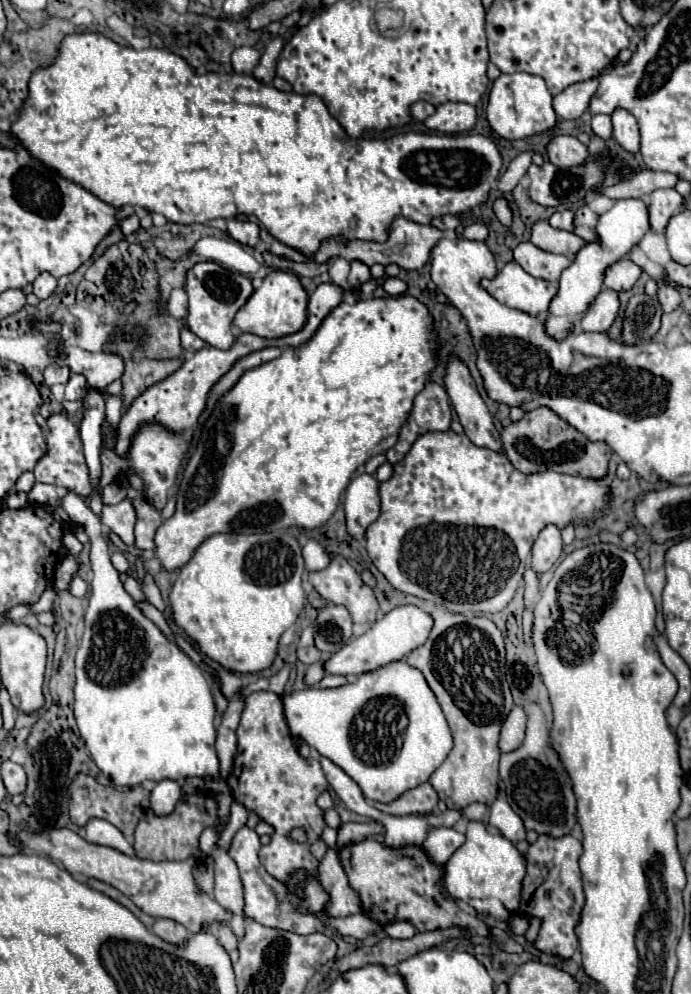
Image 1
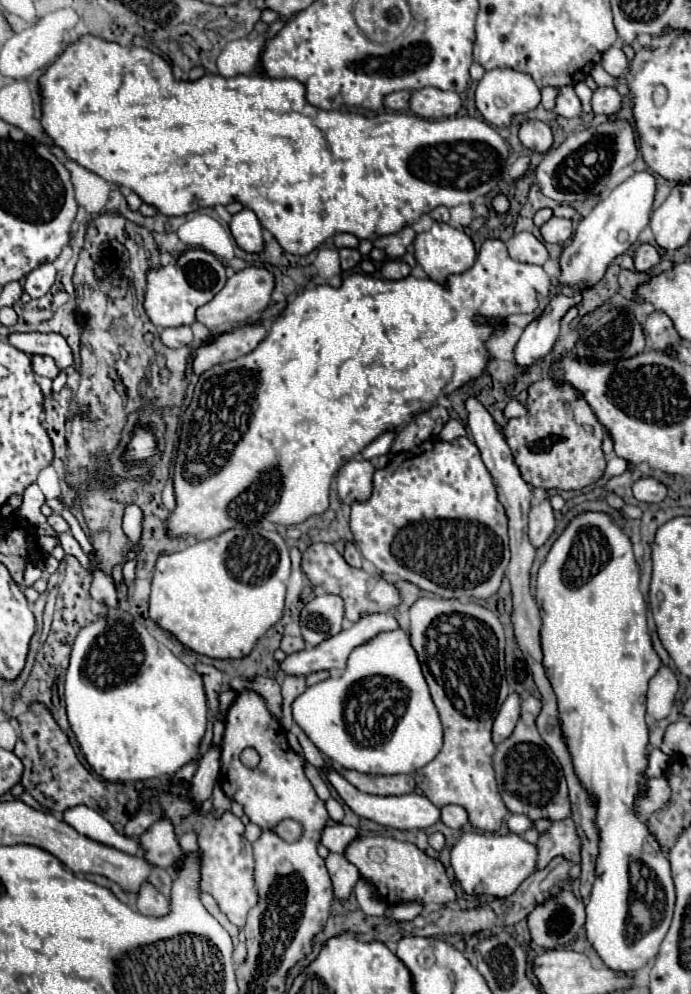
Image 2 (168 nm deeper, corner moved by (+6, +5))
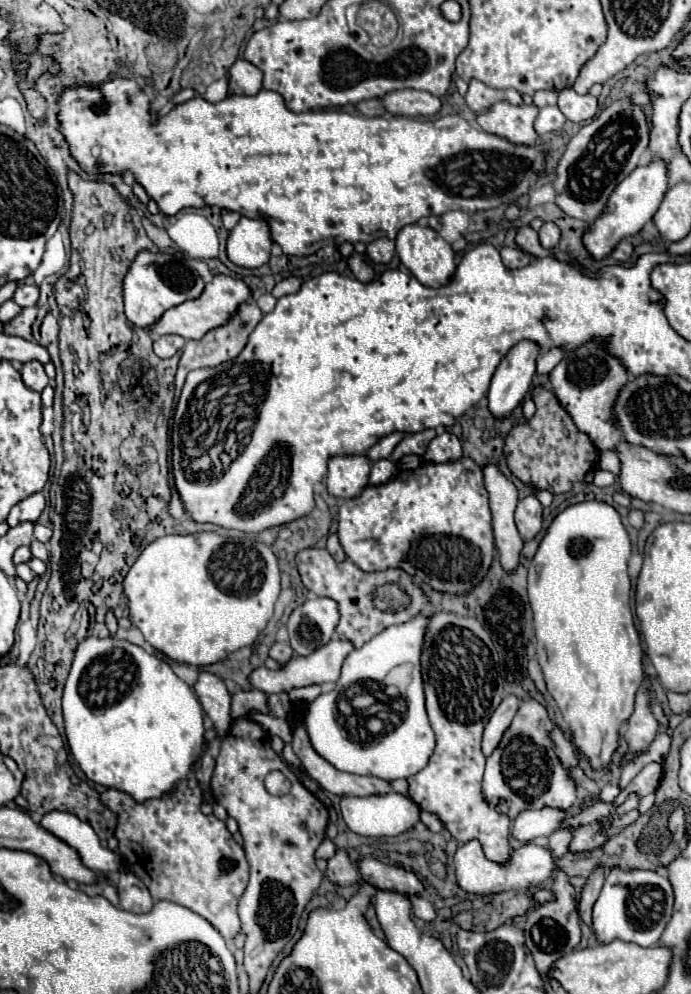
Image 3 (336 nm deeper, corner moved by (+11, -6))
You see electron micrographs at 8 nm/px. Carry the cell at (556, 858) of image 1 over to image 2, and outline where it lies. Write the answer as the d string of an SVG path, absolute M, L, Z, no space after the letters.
M562 819L556 821L550 829L546 829L538 843L538 861L536 869L544 869L554 857L566 857L566 861L580 863L580 839L574 833L574 821Z

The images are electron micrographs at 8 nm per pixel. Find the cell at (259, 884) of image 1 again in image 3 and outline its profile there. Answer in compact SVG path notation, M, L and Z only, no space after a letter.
M193 776L181 780L171 794L143 804L113 788L101 792L101 804L117 814L119 856L145 882L153 900L181 904L209 920L225 940L233 940L241 930L237 902L249 880L249 864L225 822L201 812L199 798L201 788Z

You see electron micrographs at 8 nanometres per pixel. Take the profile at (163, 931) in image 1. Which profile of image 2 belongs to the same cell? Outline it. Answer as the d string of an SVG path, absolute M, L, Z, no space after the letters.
M144 883L138 893L138 911L148 917L164 917L166 913L170 913L170 903L152 885Z

